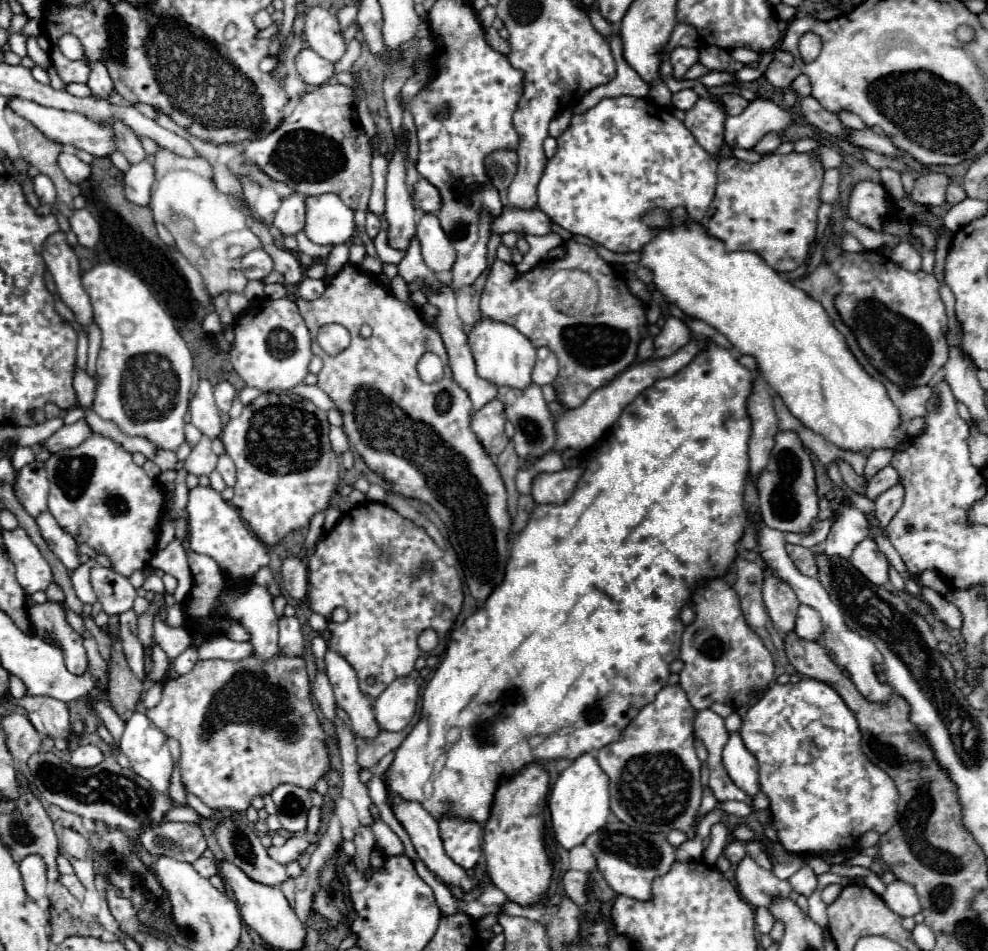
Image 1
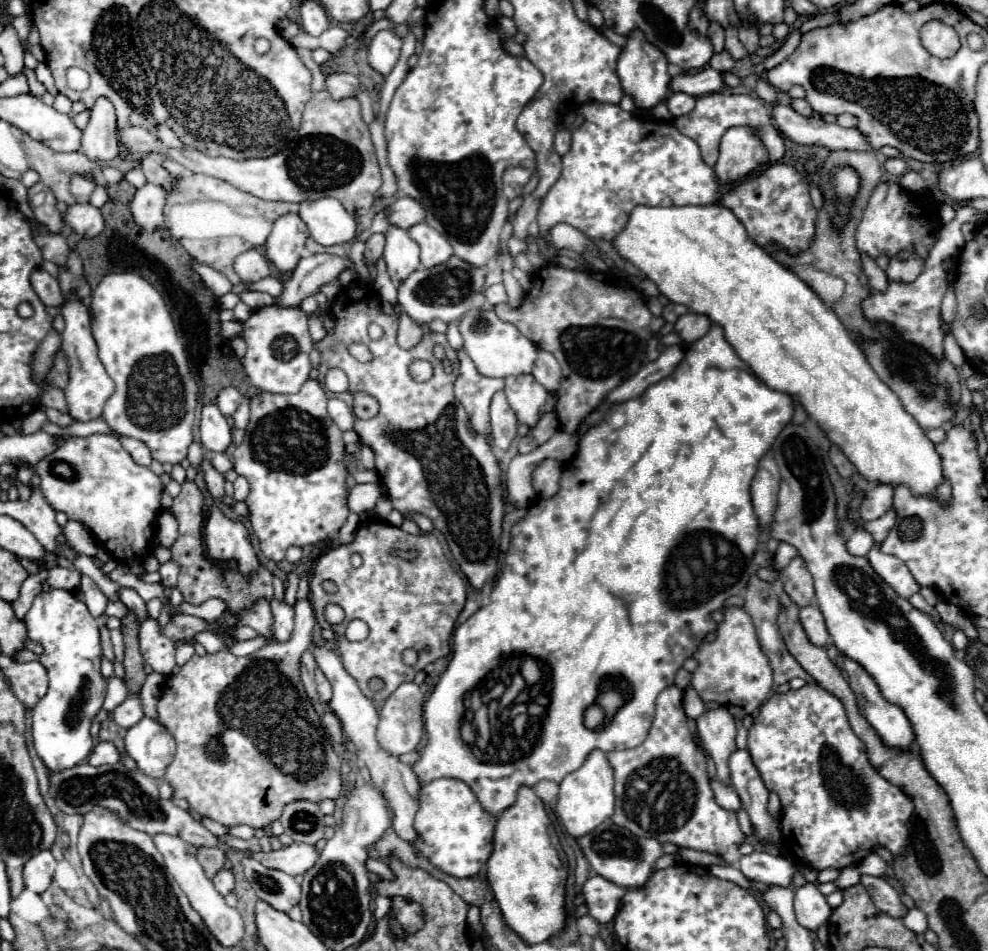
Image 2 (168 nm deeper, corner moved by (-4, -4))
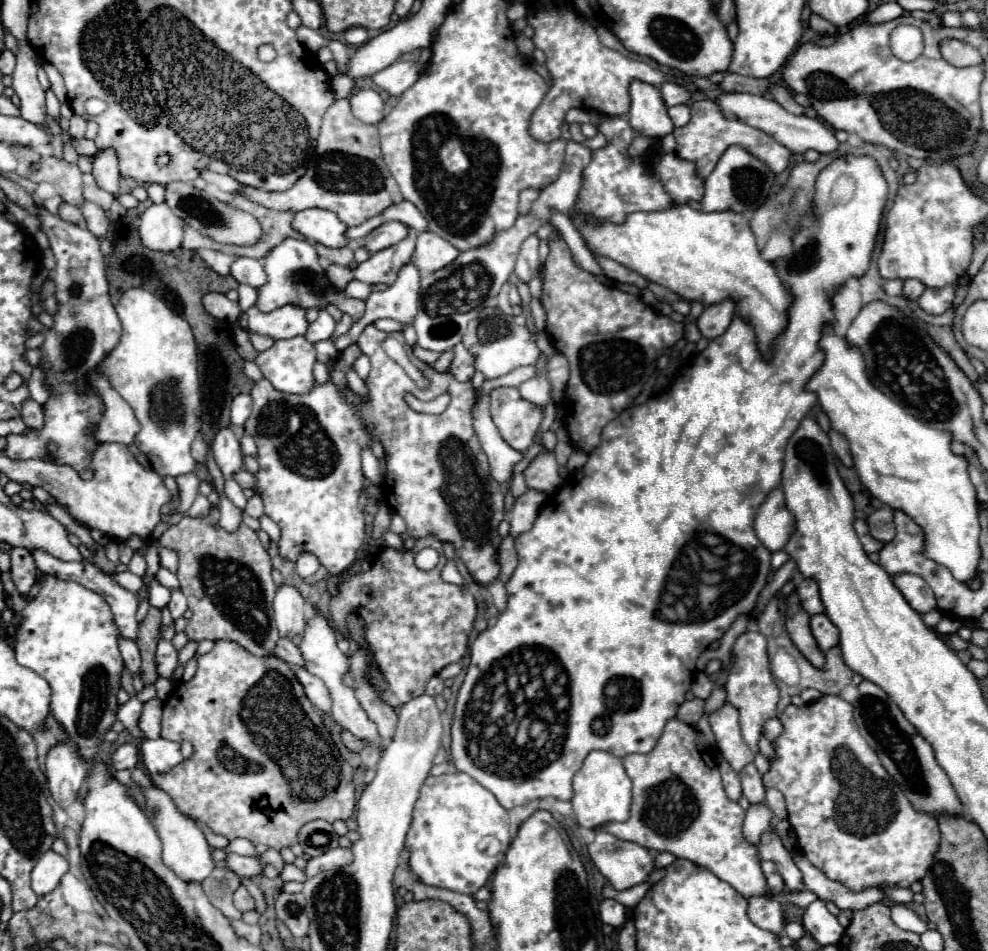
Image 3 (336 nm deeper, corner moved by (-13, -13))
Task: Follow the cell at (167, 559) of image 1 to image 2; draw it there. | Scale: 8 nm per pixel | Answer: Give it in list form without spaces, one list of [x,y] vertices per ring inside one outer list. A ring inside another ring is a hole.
[[[167,561],[159,567],[161,573],[161,583],[165,587],[175,587],[177,585],[177,577],[179,577],[179,565],[175,565],[175,561]]]

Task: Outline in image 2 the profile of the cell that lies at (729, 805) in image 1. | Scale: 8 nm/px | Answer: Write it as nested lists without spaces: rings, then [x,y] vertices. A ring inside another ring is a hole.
[[[711,781],[711,787],[713,787],[713,793],[715,793],[717,803],[719,803],[723,809],[729,809],[729,811],[739,811],[739,809],[741,809],[739,795],[735,793],[733,787],[725,787],[725,785],[721,785],[719,781]]]

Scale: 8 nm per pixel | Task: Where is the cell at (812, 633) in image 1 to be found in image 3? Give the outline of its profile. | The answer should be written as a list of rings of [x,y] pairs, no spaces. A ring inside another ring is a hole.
[[[814,614],[810,618],[810,628],[812,628],[812,634],[822,652],[826,652],[838,644],[838,628],[830,622],[830,618],[826,614]]]

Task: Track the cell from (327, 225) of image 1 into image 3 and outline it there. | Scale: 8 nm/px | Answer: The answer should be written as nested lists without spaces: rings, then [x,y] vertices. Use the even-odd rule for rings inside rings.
[[[302,210],[294,214],[292,228],[300,232],[310,242],[320,242],[328,248],[340,248],[346,246],[348,238],[344,236],[346,226],[340,222],[336,214],[330,210]]]

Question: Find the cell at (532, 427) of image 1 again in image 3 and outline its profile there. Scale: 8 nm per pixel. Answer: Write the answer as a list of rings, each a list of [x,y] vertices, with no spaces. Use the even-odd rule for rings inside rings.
[[[536,374],[534,378],[522,382],[518,390],[520,390],[522,398],[530,400],[530,402],[536,404],[538,408],[544,408],[544,406],[550,402],[550,390],[552,390],[552,386],[550,386],[550,382],[548,382],[546,376]]]

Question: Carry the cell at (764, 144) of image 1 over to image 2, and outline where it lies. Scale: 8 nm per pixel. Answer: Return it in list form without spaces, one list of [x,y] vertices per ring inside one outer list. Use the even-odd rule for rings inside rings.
[[[711,93],[711,95],[703,95],[703,97],[697,99],[697,105],[695,105],[695,109],[691,113],[675,119],[675,127],[683,135],[687,135],[687,137],[691,137],[691,139],[697,141],[697,145],[701,147],[703,161],[707,165],[711,165],[711,167],[719,159],[719,141],[721,141],[723,133],[729,127],[735,127],[735,125],[751,125],[751,127],[755,127],[759,131],[771,163],[779,161],[784,156],[785,144],[783,136],[773,127],[763,101],[757,99],[757,97],[751,97],[751,95],[735,95],[735,93]]]

